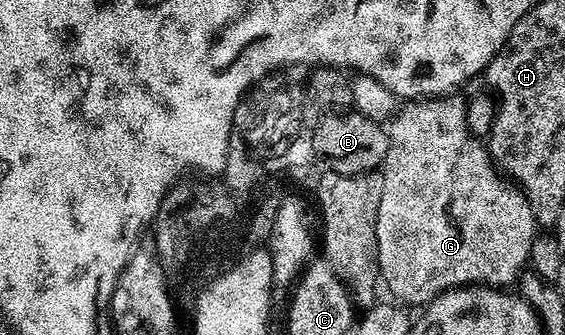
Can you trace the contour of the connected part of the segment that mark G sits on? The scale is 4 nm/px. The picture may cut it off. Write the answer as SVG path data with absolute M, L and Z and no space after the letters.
M446 96L444 98L426 98L424 100L409 100L405 106L392 115L387 126L389 147L383 165L380 167L381 195L379 196L379 212L375 224L377 237L377 269L385 266L385 262L393 262L393 282L383 284L394 299L403 304L406 298L413 298L409 304L413 308L421 308L454 288L463 286L492 286L494 288L509 288L521 277L529 262L529 253L534 238L539 234L539 219L533 213L533 206L525 199L524 194L510 179L504 177L493 164L486 143L480 137L474 137L465 122L466 99L461 96Z

